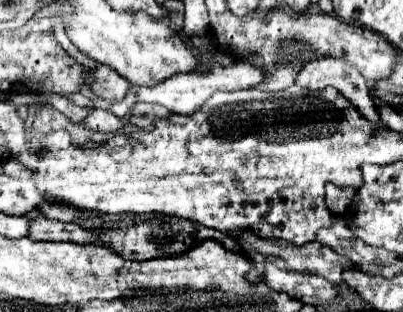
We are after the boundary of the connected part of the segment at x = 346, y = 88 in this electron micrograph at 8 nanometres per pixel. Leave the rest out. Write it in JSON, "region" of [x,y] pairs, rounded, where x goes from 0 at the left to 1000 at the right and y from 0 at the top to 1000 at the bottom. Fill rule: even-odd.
{"region":[[[792,186],[767,199],[737,244],[737,276],[757,288],[801,288],[826,276],[846,295],[901,378],[916,391],[945,391],[945,372],[921,327],[921,288],[911,256],[881,224],[881,212],[861,212],[846,186]]]}

